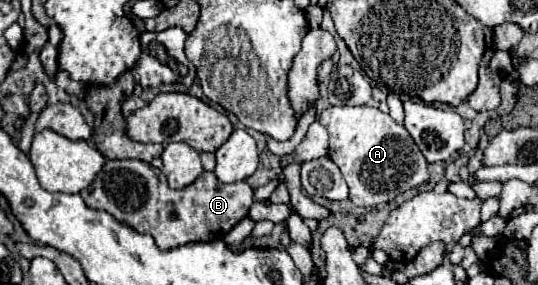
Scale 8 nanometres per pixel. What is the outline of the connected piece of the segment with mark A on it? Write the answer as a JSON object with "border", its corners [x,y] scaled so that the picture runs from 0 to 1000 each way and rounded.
{"border":[[[613,372],[591,421],[613,470],[610,547],[632,589],[658,723],[695,730],[796,639],[796,568],[758,456],[695,372]]]}

